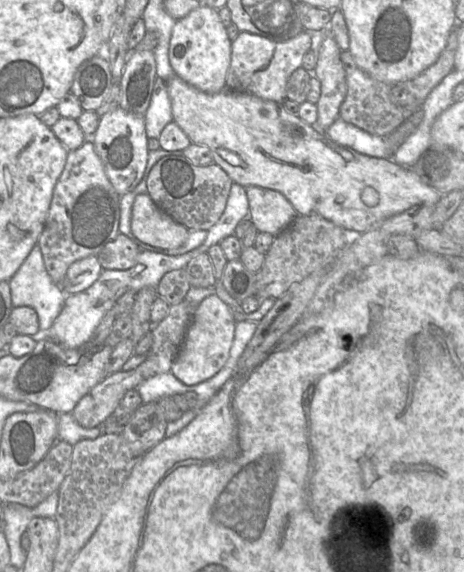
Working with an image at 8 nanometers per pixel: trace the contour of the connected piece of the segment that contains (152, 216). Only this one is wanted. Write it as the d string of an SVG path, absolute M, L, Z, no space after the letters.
M147 192L137 195L134 200L131 230L141 242L161 249L182 246L189 232L185 226L161 210Z

